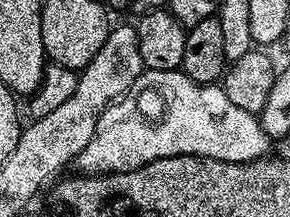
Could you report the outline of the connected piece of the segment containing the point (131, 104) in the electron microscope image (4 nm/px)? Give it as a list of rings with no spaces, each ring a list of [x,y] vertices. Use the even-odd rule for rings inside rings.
[[[182,70],[174,72],[144,71],[133,82],[126,94],[99,115],[97,130],[89,138],[89,146],[77,154],[73,162],[80,173],[89,176],[103,176],[107,172],[128,172],[137,170],[154,160],[170,156],[204,156],[221,162],[244,164],[250,160],[261,160],[268,155],[269,138],[263,133],[258,115],[241,110],[225,94],[219,84],[198,84],[188,78]]]

